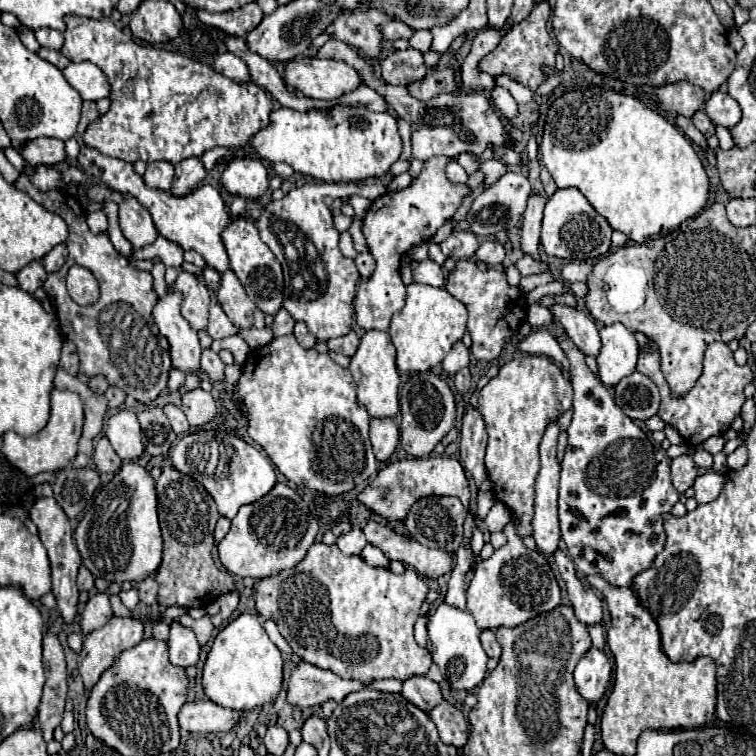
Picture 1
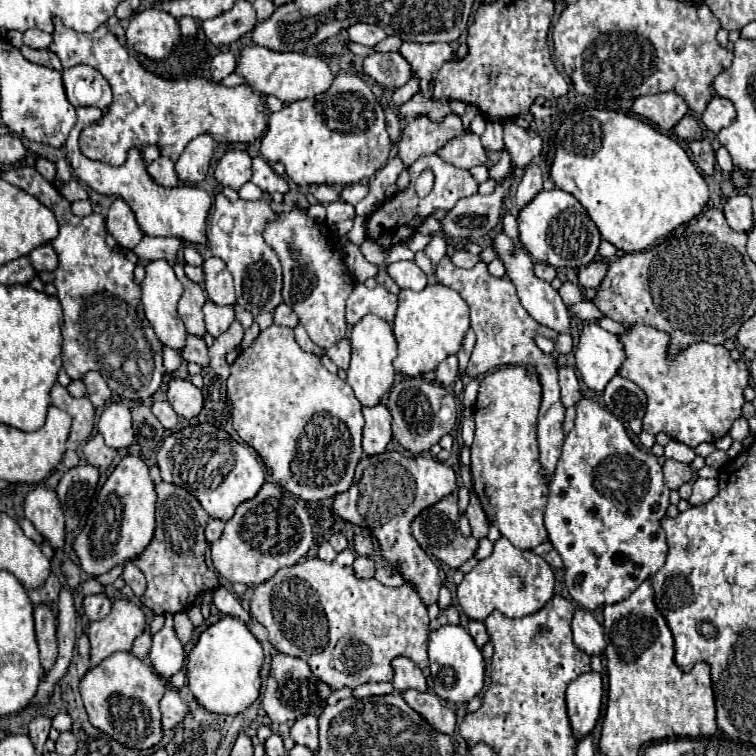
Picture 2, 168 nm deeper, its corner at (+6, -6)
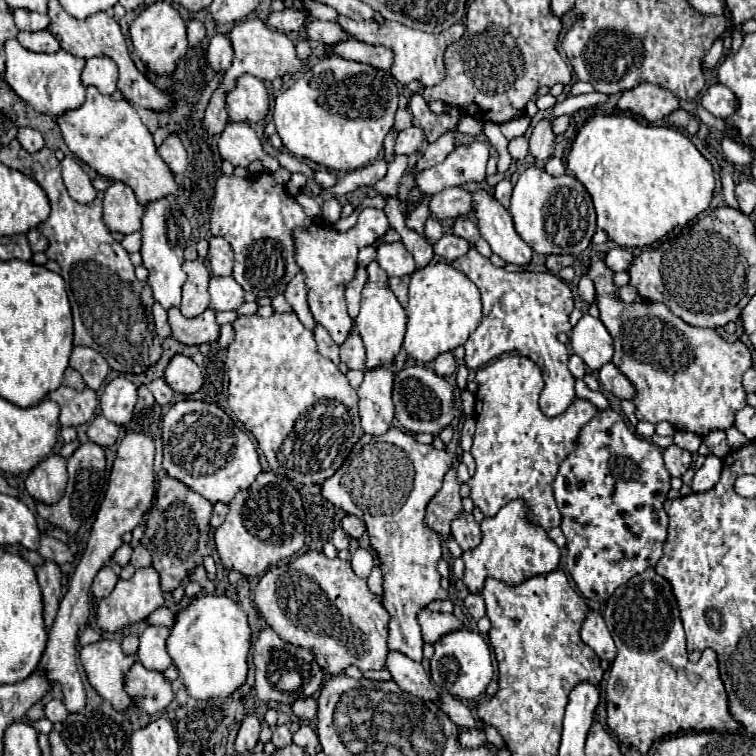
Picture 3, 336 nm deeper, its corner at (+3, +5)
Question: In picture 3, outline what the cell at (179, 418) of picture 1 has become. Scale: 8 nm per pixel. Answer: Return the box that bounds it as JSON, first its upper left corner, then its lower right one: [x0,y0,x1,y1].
[148,379,174,405]

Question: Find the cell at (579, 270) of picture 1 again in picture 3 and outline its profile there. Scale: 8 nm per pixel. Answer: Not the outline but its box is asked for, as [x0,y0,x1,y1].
[606,247,634,271]

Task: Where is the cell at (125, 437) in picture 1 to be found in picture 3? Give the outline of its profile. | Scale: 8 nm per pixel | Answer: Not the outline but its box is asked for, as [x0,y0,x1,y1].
[100,375,138,425]

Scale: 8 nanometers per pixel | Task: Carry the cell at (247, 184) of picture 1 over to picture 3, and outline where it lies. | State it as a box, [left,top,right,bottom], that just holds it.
[218,121,280,173]

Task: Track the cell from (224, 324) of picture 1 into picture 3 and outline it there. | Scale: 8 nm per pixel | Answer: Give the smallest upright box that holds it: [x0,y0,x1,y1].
[210,275,244,313]

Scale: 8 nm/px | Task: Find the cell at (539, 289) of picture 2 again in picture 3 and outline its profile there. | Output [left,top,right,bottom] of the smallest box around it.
[472,187,534,265]

